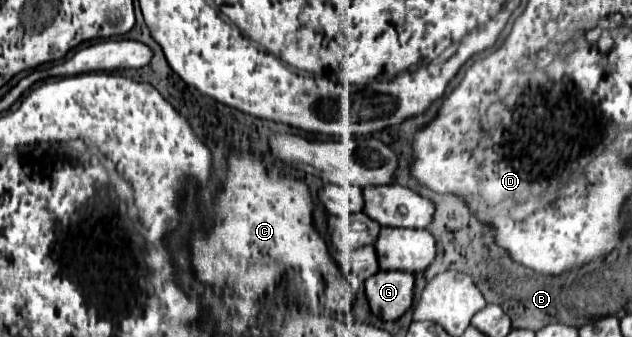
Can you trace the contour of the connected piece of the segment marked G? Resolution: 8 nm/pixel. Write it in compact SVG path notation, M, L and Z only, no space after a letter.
M378 270L364 282L370 310L382 320L400 318L412 304L414 276L402 270Z

